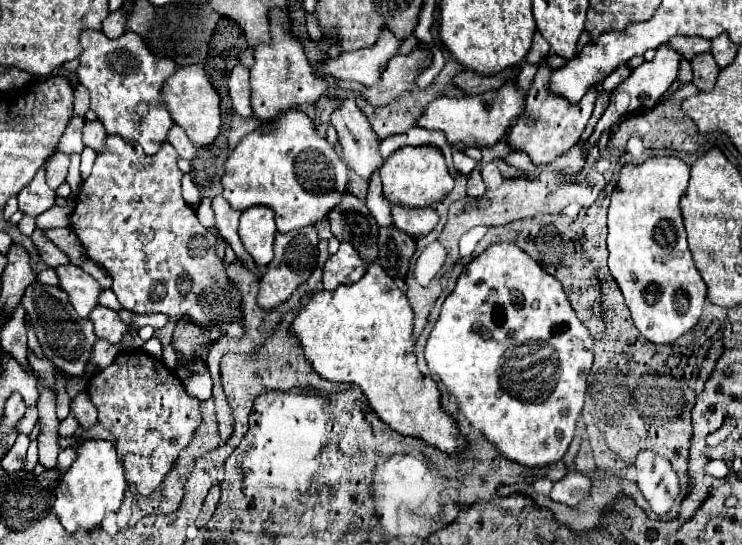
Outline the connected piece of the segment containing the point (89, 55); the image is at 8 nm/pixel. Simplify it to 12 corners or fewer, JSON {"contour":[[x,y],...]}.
{"contour":[[81,32],[79,82],[109,134],[151,156],[175,124],[171,58]]}

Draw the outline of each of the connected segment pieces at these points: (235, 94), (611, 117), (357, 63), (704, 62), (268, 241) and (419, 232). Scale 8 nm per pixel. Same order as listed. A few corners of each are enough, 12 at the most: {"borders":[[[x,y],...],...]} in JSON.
{"borders":[[[241,64],[231,70],[229,96],[235,112],[251,116],[249,70]],[[657,48],[611,92],[589,148],[623,116],[653,108],[677,80],[681,54]],[[383,30],[377,44],[325,58],[323,74],[373,86],[401,42]],[[711,52],[695,56],[693,84],[701,92],[713,90],[719,66]],[[251,206],[239,236],[255,264],[273,260],[275,212]],[[393,206],[395,226],[411,238],[429,234],[439,222],[433,208]]]}

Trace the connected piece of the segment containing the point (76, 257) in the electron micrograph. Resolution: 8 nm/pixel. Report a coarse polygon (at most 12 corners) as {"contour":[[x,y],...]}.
{"contour":[[71,228],[43,230],[73,264],[87,260]]}

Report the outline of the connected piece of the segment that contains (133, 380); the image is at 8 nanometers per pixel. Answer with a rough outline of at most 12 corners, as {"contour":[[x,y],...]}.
{"contour":[[121,352],[89,380],[127,484],[149,496],[201,424],[175,370]]}

